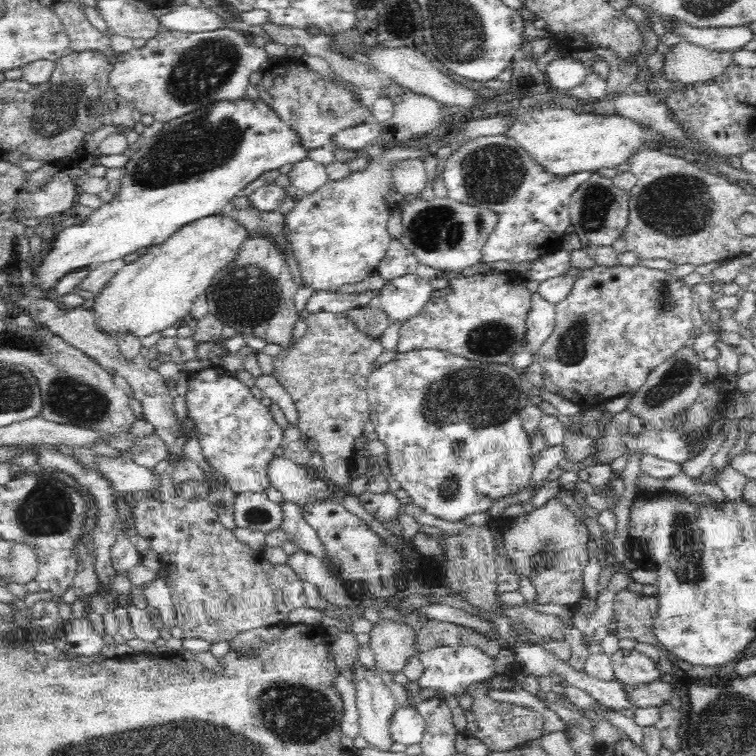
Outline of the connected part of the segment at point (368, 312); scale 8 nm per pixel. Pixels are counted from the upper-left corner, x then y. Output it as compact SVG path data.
M359 307L346 310L344 317L356 327L356 330L370 339L380 340L390 322L388 316L378 308Z

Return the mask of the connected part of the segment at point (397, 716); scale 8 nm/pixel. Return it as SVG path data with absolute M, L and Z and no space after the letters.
M415 707L397 708L392 716L390 734L394 742L400 742L406 746L421 744L425 731L424 719L418 714Z

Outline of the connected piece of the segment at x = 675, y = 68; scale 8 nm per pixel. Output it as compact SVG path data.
M682 40L664 54L665 78L682 84L708 84L733 60L732 52L718 52Z

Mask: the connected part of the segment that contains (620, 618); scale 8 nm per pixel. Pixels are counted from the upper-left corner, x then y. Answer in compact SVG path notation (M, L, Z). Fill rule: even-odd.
M620 590L614 597L613 610L619 625L613 631L616 638L630 638L636 642L652 644L665 653L662 643L654 634L654 620L658 616L658 601L655 596L640 596L630 590Z

